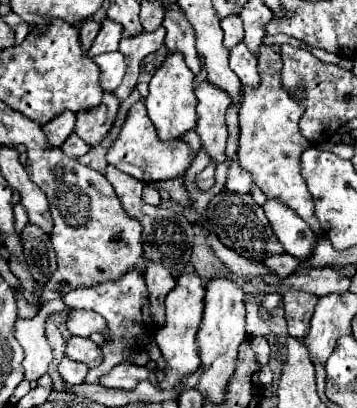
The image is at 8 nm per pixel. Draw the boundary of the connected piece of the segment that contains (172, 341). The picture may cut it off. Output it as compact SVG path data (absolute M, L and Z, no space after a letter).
M198 271L182 273L176 279L176 287L166 297L166 323L156 331L156 343L162 351L162 357L166 359L166 377L162 383L158 383L158 389L174 389L180 381L180 377L192 373L200 365L198 345L196 345L196 333L200 327L200 319L204 317L204 281L198 275Z

